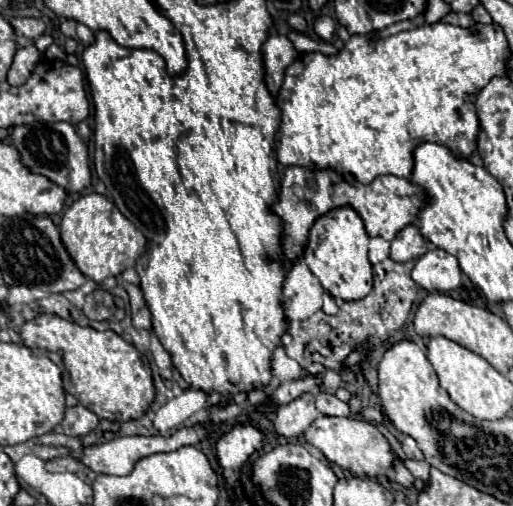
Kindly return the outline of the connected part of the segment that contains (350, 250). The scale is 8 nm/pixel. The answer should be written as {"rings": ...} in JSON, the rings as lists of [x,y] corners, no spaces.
{"rings":[[[334,208],[320,216],[310,230],[304,262],[318,278],[322,288],[336,300],[362,300],[372,292],[372,264],[368,260],[368,234],[362,218],[352,208]]]}

